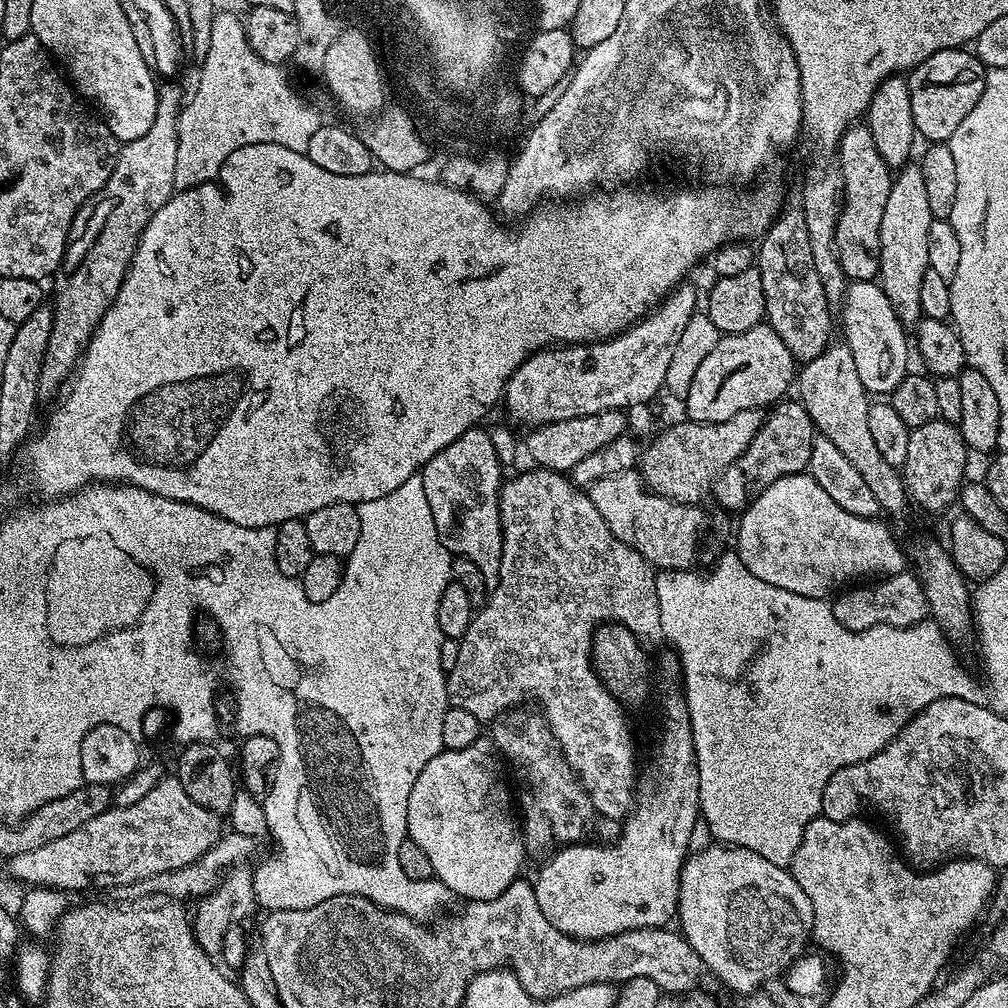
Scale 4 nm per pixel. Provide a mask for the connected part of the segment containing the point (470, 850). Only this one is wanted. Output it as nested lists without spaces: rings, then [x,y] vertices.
[[[481,738],[466,750],[445,750],[430,758],[410,790],[408,839],[422,846],[430,866],[434,866],[435,879],[464,902],[492,901],[502,894],[521,875],[528,852],[502,770],[495,744]]]

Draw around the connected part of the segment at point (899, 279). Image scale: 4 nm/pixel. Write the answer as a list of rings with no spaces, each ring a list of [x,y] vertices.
[[[909,162],[895,173],[890,194],[886,194],[886,206],[882,210],[880,227],[880,288],[890,298],[896,317],[905,326],[920,323],[922,313],[922,278],[930,271],[928,267],[928,231],[933,216],[926,203],[926,182],[922,179],[919,163]]]

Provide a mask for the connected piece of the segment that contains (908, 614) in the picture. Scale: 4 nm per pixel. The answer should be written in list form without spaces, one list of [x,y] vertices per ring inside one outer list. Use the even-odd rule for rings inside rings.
[[[905,570],[879,582],[868,582],[863,586],[852,586],[841,591],[831,601],[834,618],[850,632],[865,632],[879,624],[889,624],[895,628],[914,628],[925,623],[929,615],[926,594],[920,584],[919,575],[911,571]]]

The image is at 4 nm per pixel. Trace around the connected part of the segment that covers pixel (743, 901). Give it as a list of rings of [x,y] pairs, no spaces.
[[[714,846],[716,848],[704,848],[701,852],[693,851],[688,859],[684,861],[684,869],[680,871],[680,906],[678,909],[679,931],[694,951],[698,958],[704,963],[705,969],[709,973],[713,972],[726,987],[732,992],[744,992],[743,994],[755,993],[763,989],[767,980],[772,980],[776,975],[778,977],[787,970],[797,956],[803,956],[810,944],[812,935],[812,923],[814,922],[814,912],[810,906],[810,898],[806,898],[806,892],[802,886],[792,877],[791,871],[787,867],[770,862],[758,854],[754,854],[745,848],[735,846]]]

